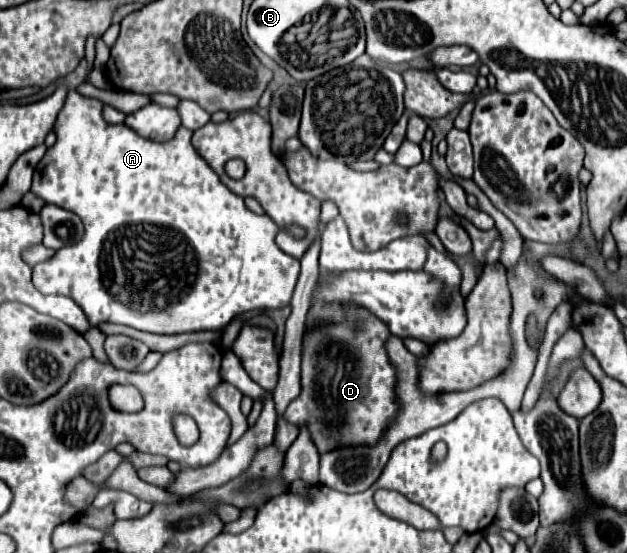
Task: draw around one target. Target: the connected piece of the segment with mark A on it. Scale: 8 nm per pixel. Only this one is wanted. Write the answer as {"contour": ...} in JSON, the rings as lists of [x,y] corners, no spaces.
{"contour":[[[69,91],[65,97],[65,103],[63,103],[63,109],[57,115],[55,129],[53,129],[57,135],[57,143],[47,151],[47,155],[41,159],[41,163],[35,169],[31,191],[37,197],[41,197],[45,203],[53,203],[67,211],[77,213],[85,225],[85,235],[79,243],[67,245],[67,247],[55,251],[55,255],[51,259],[37,263],[33,267],[33,285],[41,293],[55,293],[55,295],[71,297],[79,307],[83,307],[83,313],[87,315],[91,327],[97,327],[99,323],[109,321],[109,323],[129,325],[133,329],[147,331],[147,333],[161,333],[161,335],[193,333],[193,331],[221,331],[233,317],[237,317],[241,313],[255,311],[255,309],[271,311],[271,309],[281,309],[281,307],[289,305],[297,277],[299,277],[299,261],[295,257],[289,257],[275,245],[275,235],[279,233],[279,227],[271,221],[271,217],[255,215],[253,211],[247,211],[243,197],[231,193],[219,181],[219,175],[199,157],[199,153],[195,153],[195,149],[191,145],[193,131],[179,127],[179,131],[175,133],[173,139],[157,143],[157,141],[149,141],[149,139],[135,135],[135,131],[125,125],[107,123],[101,117],[101,109],[103,109],[103,103],[99,99],[87,99],[87,97],[79,95],[77,91]]]}

